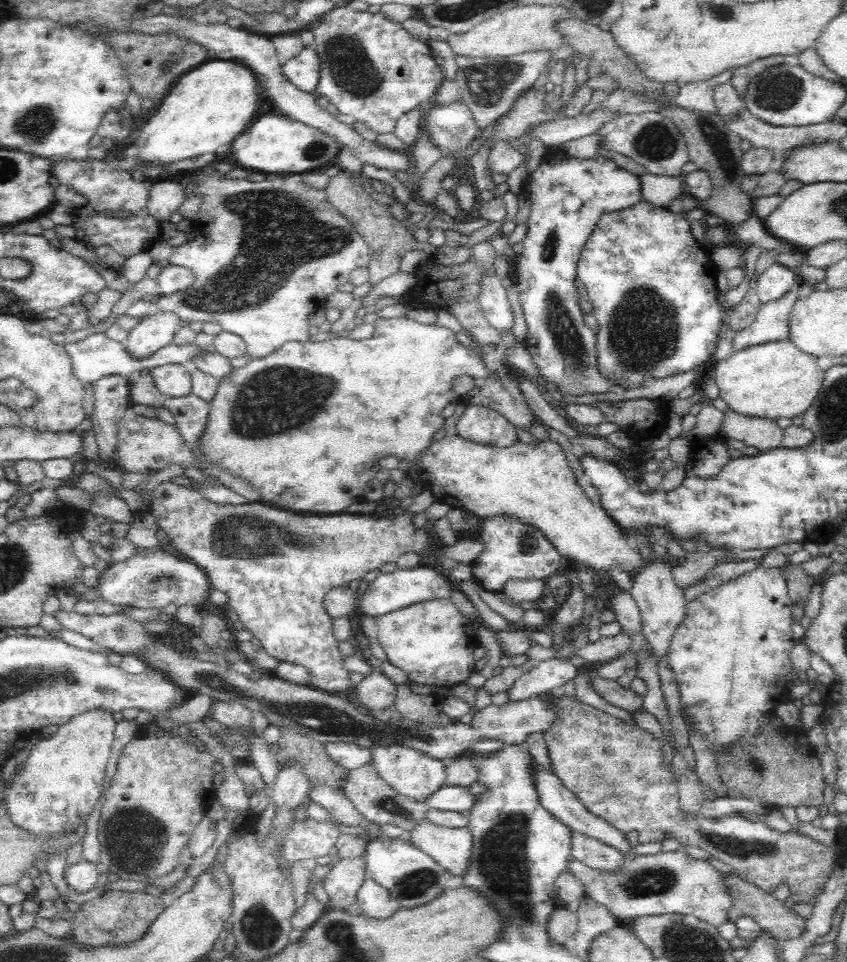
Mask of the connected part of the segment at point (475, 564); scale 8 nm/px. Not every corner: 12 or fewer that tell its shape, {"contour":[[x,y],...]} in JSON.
{"contour":[[518,517],[481,518],[478,586],[558,575],[562,556]]}

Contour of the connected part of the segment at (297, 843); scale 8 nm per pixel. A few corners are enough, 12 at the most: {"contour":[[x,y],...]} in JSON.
{"contour":[[296,821],[281,846],[291,865],[326,856],[340,834],[330,822]]}

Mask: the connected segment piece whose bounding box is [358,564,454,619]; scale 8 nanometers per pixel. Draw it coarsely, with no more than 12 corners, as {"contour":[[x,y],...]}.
{"contour":[[420,564],[380,574],[358,598],[375,619],[450,599],[447,577]]}

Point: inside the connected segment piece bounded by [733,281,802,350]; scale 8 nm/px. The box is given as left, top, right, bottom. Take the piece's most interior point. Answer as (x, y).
(773, 320)

